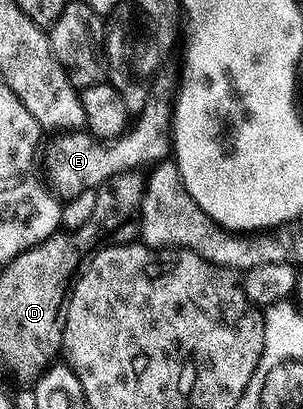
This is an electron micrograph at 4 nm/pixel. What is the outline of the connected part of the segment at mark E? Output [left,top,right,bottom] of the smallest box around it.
[45,70,177,201]

